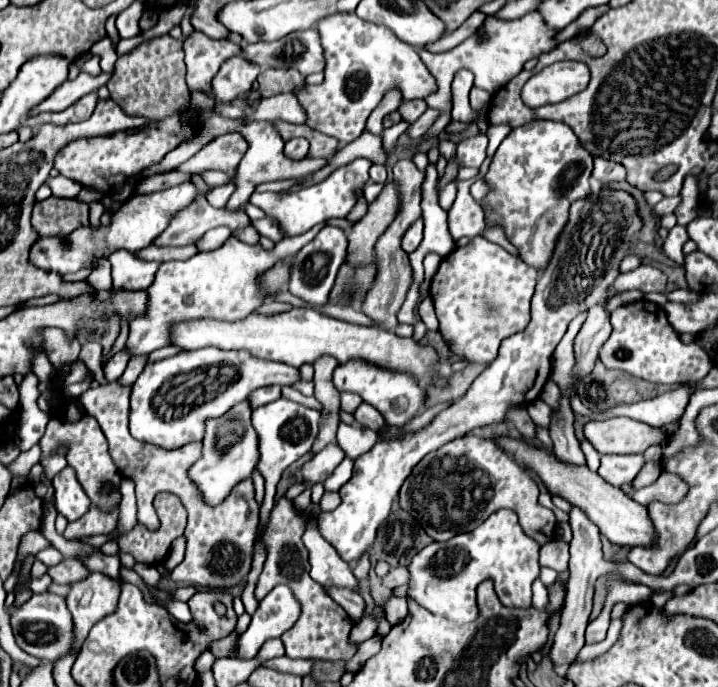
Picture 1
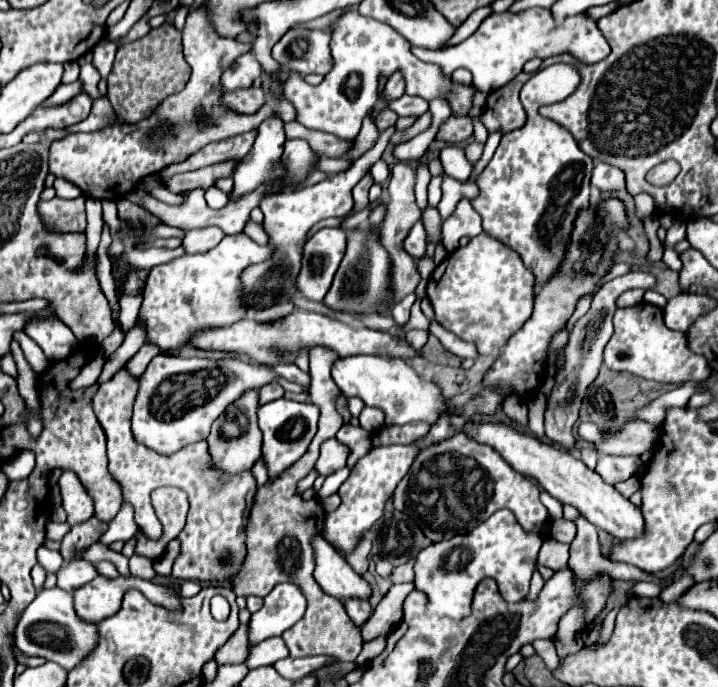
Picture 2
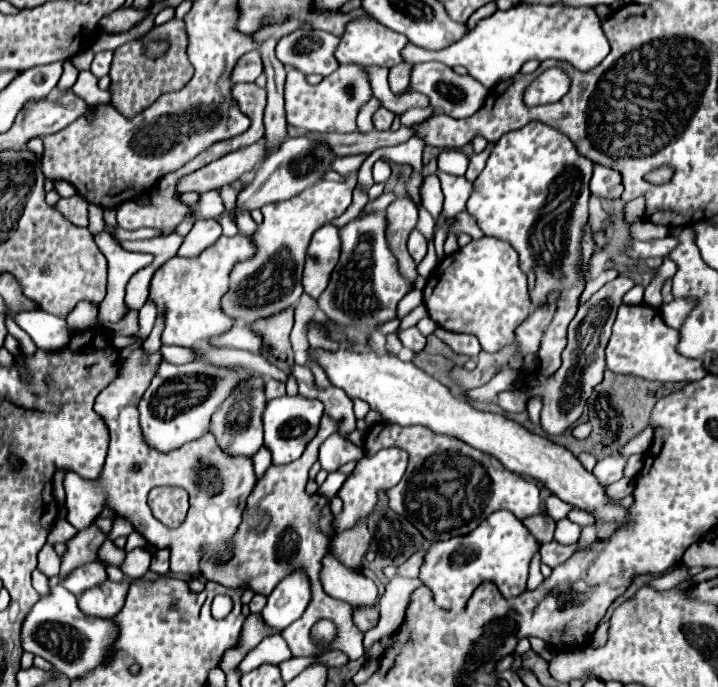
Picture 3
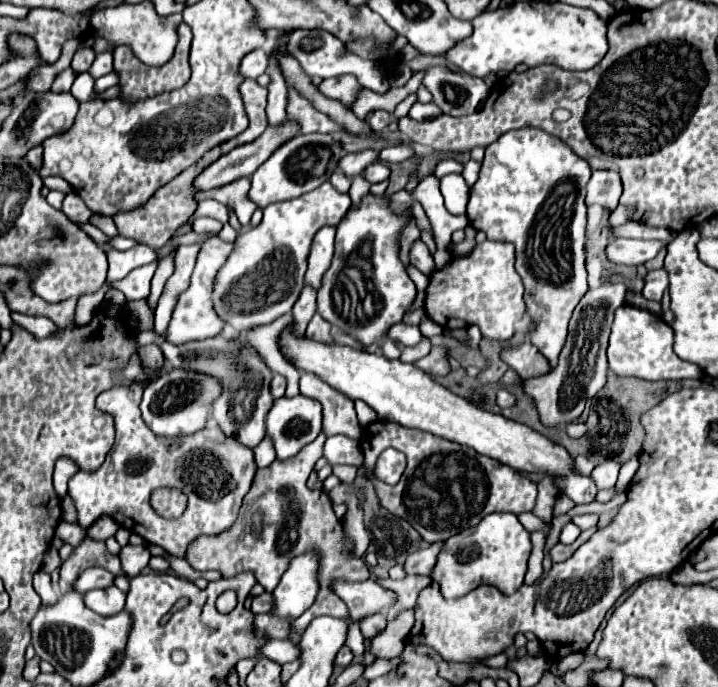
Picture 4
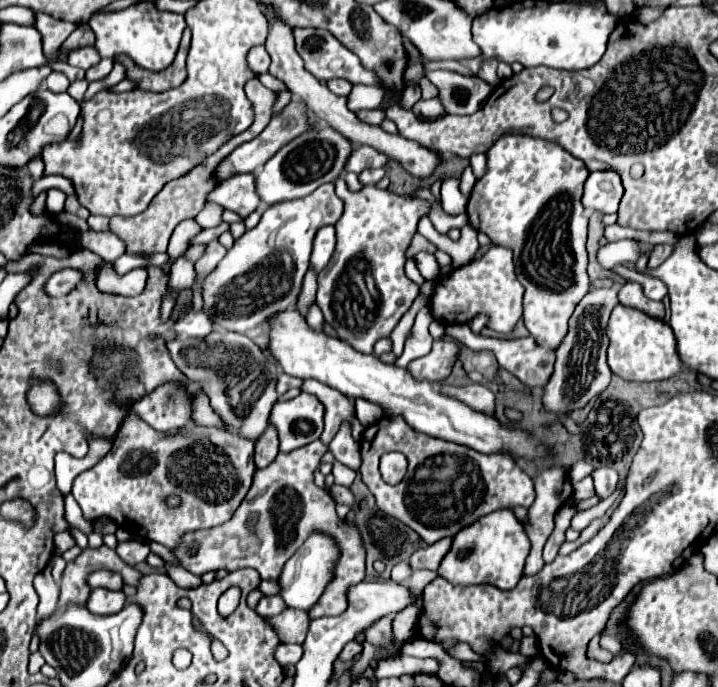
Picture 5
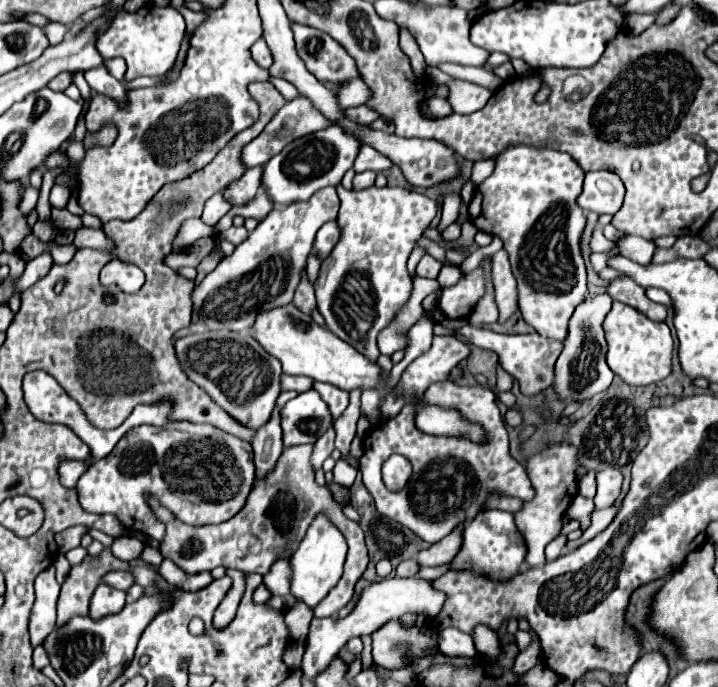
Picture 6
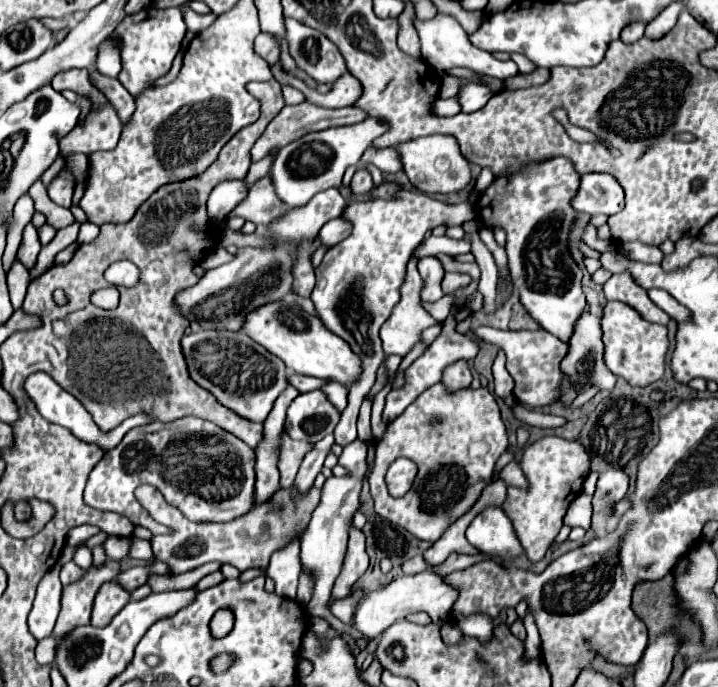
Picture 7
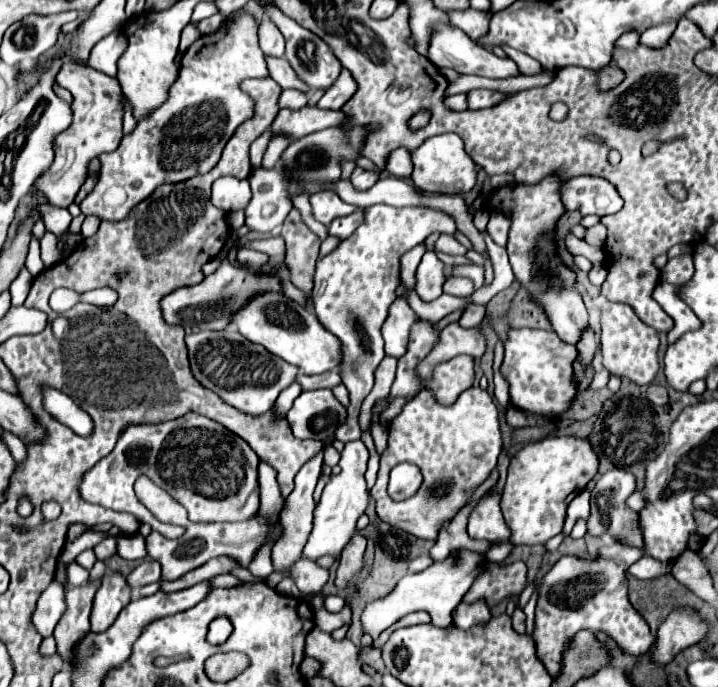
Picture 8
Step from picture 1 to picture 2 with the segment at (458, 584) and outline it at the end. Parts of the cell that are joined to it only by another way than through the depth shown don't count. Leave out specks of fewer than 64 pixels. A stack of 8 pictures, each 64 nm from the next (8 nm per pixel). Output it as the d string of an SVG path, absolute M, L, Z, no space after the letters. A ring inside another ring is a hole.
M498 510L490 520L482 522L470 534L454 536L452 540L436 542L424 548L416 558L416 590L428 594L434 612L450 618L466 618L470 614L472 594L480 580L494 578L506 602L518 602L528 596L530 576L536 568L536 552L540 538L524 532L512 512Z

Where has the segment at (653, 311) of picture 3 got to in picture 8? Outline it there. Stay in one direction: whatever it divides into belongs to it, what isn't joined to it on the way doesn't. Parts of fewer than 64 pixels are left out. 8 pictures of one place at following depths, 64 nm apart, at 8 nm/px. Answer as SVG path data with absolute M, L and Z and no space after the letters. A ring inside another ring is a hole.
M606 302L602 306L602 364L610 370L614 376L630 378L636 384L650 384L658 372L658 332L654 332L648 324L638 320L638 316L632 312L626 304L610 304Z

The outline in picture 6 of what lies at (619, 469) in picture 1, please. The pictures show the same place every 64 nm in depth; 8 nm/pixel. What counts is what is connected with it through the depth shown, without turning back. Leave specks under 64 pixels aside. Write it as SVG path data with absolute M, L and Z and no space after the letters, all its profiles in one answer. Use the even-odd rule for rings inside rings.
M606 468L606 470L598 472L596 480L598 480L598 492L594 496L596 508L612 506L622 490L622 480L624 480L622 472L616 468Z

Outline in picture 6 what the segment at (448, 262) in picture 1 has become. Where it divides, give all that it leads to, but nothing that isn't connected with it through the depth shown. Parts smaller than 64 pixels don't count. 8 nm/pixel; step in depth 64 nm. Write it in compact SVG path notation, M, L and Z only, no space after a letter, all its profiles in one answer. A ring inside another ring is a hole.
M500 250L492 254L492 280L494 280L494 292L496 292L496 304L500 310L500 322L512 316L512 312L518 308L518 294L516 294L516 280L510 270L510 262L506 256L506 250ZM476 268L470 274L466 274L466 278L462 278L456 286L444 290L438 306L452 320L466 318L476 308L482 294L484 294L484 272L482 268Z

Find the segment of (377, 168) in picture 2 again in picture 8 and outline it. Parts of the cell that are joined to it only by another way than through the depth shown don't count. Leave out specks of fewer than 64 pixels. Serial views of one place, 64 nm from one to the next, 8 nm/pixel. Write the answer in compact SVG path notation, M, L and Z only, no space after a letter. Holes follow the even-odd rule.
M354 168L352 176L350 176L350 182L354 184L356 190L368 190L374 186L374 182L378 182L380 174L378 172L372 172L372 170L364 170L364 168Z

